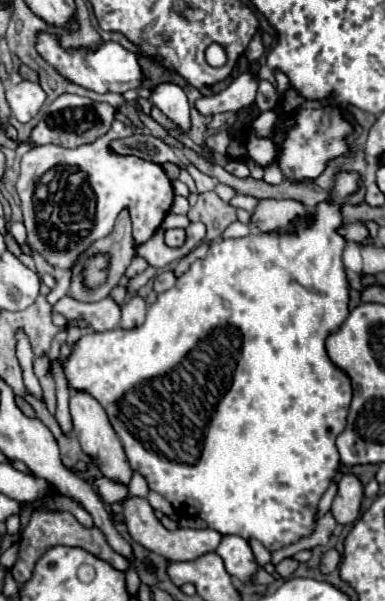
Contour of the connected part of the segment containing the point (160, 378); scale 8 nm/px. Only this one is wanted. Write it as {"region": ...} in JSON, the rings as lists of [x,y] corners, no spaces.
{"region":[[[337,171],[335,183],[329,189],[331,201],[317,203],[315,211],[309,213],[311,223],[307,223],[307,217],[297,217],[283,233],[251,233],[239,239],[213,241],[207,255],[203,259],[197,259],[191,269],[177,279],[175,287],[159,293],[157,301],[147,307],[147,317],[141,327],[129,331],[119,327],[105,333],[85,335],[73,345],[69,359],[63,361],[69,387],[87,391],[103,405],[115,433],[121,439],[131,469],[147,479],[151,491],[163,495],[179,515],[199,517],[207,521],[209,529],[215,529],[223,535],[233,533],[241,535],[247,541],[257,539],[265,545],[267,551],[287,547],[313,533],[319,499],[339,471],[339,453],[335,447],[335,439],[345,429],[353,387],[349,375],[329,359],[325,339],[335,333],[349,315],[349,281],[341,259],[347,241],[339,233],[339,227],[343,225],[341,207],[353,193],[359,191],[359,185],[361,175],[357,171]]]}

